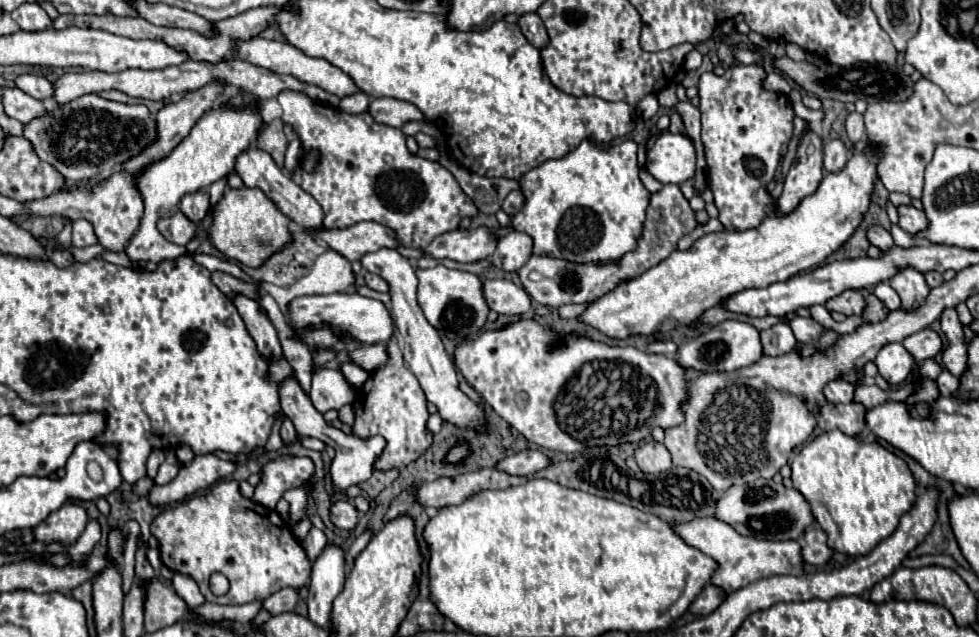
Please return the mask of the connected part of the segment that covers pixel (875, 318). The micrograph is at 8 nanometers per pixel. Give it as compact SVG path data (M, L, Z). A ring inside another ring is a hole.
M861 290L861 292L865 296L865 300L867 300L867 308L865 308L863 316L861 316L863 322L881 322L889 314L889 310L873 294L867 294L867 290Z

